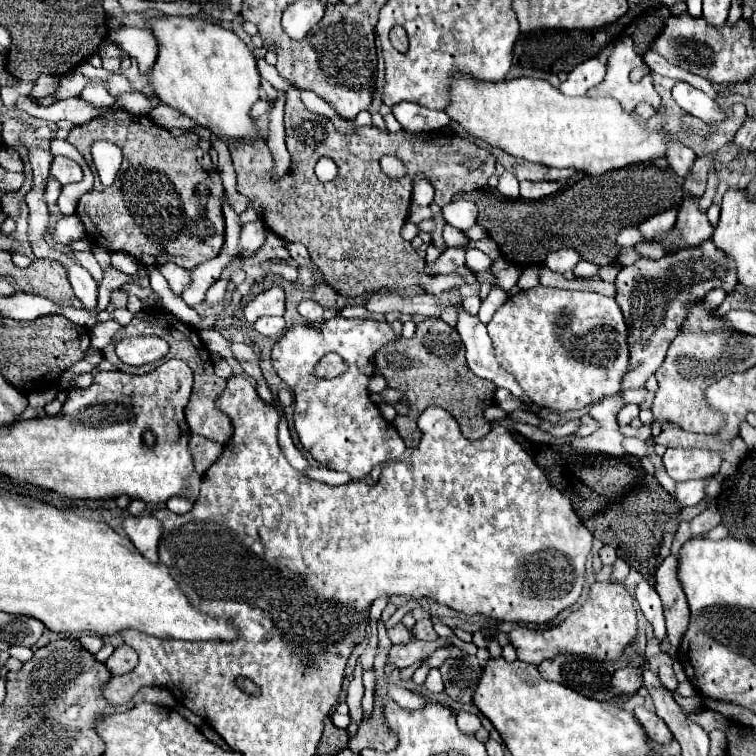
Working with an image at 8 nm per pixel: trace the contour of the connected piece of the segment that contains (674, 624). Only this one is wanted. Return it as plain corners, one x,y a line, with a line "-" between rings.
669,555
655,573
655,581
657,581
655,589
663,599
665,621
667,621
667,641
671,645
669,655
673,659
677,657
677,647
689,625
689,605
681,589
681,583
677,579
677,565
679,565
677,559
679,559
677,555

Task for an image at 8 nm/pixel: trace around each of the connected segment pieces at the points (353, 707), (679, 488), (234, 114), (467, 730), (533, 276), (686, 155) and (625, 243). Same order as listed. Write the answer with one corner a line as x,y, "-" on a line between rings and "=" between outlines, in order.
361,665
355,667
355,673
353,673
353,679
349,683
349,691
347,691
347,703
349,703
349,715
361,723
361,717
363,717
363,709
361,709
361,697
363,697
363,683
361,683
=
683,481
675,483
675,503
679,509
697,505
703,499
705,481
=
161,15
161,17
145,19
145,25
155,33
155,39
159,45
157,61
149,71
151,73
149,79
155,85
155,91
163,103
179,109
183,115
197,121
199,127
209,129
217,137
229,137
231,141
243,141
243,137
247,141
257,141
263,137
249,115
251,105
259,99
257,63
251,49
233,31
227,31
199,17
=
465,711
457,713
457,725
465,735
471,735
471,737
475,737
475,733
481,729
479,717
471,715
471,713
465,713
=
527,267
521,275
519,275
519,281
517,281
517,287
519,289
529,289
529,287
533,287
533,285
537,285
539,283
539,275
537,275
537,269
531,269
531,267
=
669,141
665,155
667,155
665,159
667,159
667,163
671,165
671,169
673,169
679,177
687,177
691,165
693,165
693,161
695,161
693,149
685,147
685,145
679,143
679,141
=
625,227
625,229
621,231
621,235
617,237
619,247
633,247
633,245
639,243
641,239
643,239
643,235
641,235
639,227

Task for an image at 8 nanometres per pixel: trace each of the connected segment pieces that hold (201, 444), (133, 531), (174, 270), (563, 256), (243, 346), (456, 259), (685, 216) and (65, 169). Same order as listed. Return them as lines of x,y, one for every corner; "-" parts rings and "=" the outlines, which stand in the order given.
191,435
189,439
189,449
191,449
191,455
193,455
193,463
195,463
195,469
199,469
199,473
205,473
207,467
217,461
219,453
223,451
223,447
215,441
209,441
201,435
=
127,517
123,521
127,537
133,541
137,551
151,563
157,563
157,543
161,537
161,525
155,517
=
161,265
159,271
165,275
165,279
169,281
169,287
175,295
181,297
181,293
187,289
187,285
191,283
191,271
177,267
177,265
=
563,247
559,251
551,251
545,259
545,265
551,269
551,271
557,271
557,273
569,273
577,263
581,261
579,253
571,247
=
231,343
231,351
233,351
233,357
235,357
239,363
247,361
247,363
259,365
259,357
255,355
255,351
253,351
251,345
247,345
247,343
=
447,247
433,265
425,265
425,273
431,277
453,273
455,269
465,265
465,253
467,253
465,247
=
685,197
679,207
679,225
685,231
685,247
693,247
705,239
711,239
713,227
707,219
707,213
701,211
697,197
=
55,157
51,163
51,175
61,183
75,183
83,179
83,169
69,157

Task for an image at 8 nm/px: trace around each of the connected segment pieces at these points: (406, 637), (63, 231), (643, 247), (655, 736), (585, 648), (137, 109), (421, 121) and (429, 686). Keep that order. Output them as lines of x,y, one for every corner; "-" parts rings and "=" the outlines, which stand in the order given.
395,625
393,629
387,631
387,635
389,635
391,643
407,643
407,641
411,641
411,633
407,631
405,625
=
73,213
73,215
67,215
67,217
61,217
61,219
55,223
53,237
55,237
55,241
57,241
57,243
69,245
69,241
85,237
83,223
79,221
79,217
77,217
75,213
=
643,241
643,243
639,243
635,249
637,249
637,253
639,253
641,257
647,257
647,259
659,259
659,257
665,255
665,247
657,247
655,241
653,241
653,243
=
637,707
637,709
635,709
635,717
637,717
639,723
643,725
643,729
647,731
647,735
649,735
651,741
655,741
655,743
659,743
659,745
667,745
667,743
673,741
673,735
669,733
665,721
661,721
655,713
647,711
645,707
=
595,581
589,589
587,601
573,613
567,615
565,621
561,621
555,627
517,627
509,633
509,641
517,649
517,657
525,663
539,665
545,659
551,659
559,653
567,655
579,655
579,657
593,657
597,661
617,661
627,647
627,643
637,635
637,615
633,607
633,597
627,593
627,589
621,583
599,583
=
135,91
135,93
119,95
115,107
121,107
121,109
125,109
125,111
129,111
129,113
135,113
135,115
149,115
149,111
153,109
149,95
137,93
137,91
=
401,101
401,105
395,105
393,115
401,123
401,127
409,133
435,131
435,129
449,125
449,121
451,121
445,115
445,111
427,109
427,107
415,105
415,103
407,103
407,101
=
431,669
423,685
425,685
425,689
427,689
429,693
441,693
441,691
443,691
443,679
441,679
439,669

